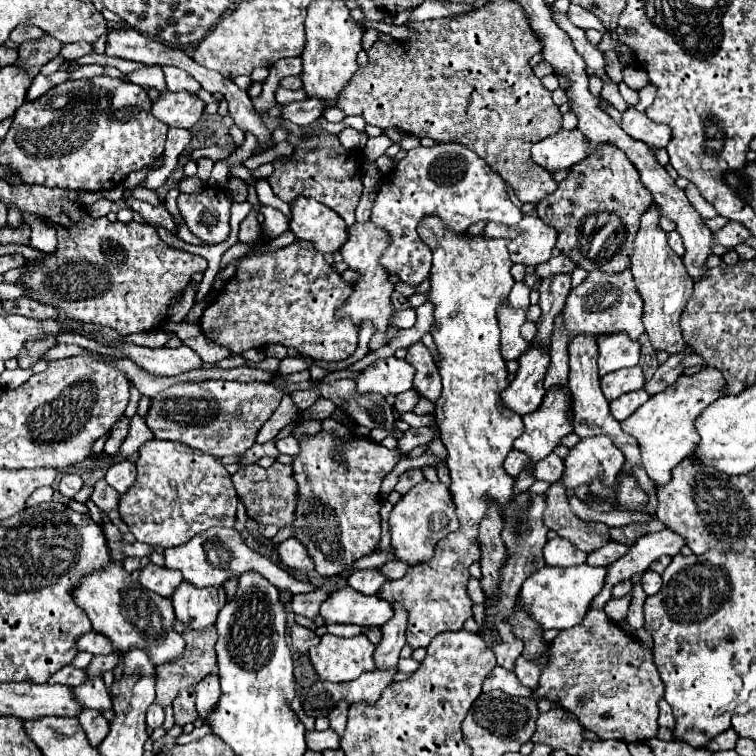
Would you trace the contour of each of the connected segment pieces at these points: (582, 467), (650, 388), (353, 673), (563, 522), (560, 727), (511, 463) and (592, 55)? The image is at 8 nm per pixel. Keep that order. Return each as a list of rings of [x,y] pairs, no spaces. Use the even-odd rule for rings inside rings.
[[[594,436],[594,438],[584,438],[580,440],[572,450],[570,454],[566,456],[564,460],[564,474],[562,478],[558,480],[558,484],[562,484],[566,490],[574,490],[578,488],[580,484],[586,484],[590,486],[594,480],[600,480],[606,488],[614,488],[616,484],[616,476],[620,474],[622,466],[624,466],[624,456],[622,452],[612,444],[610,438],[606,436]]]
[[[686,348],[686,352],[684,354],[680,354],[680,356],[672,356],[672,358],[668,358],[656,372],[654,372],[654,376],[652,376],[652,380],[648,380],[646,384],[644,384],[644,390],[652,396],[652,394],[658,394],[658,392],[662,392],[662,390],[666,390],[680,374],[682,374],[682,358],[686,356],[686,354],[692,354],[692,350],[690,348]]]
[[[324,634],[316,648],[310,648],[310,662],[320,680],[348,682],[364,672],[374,670],[374,644],[364,634],[354,638],[338,638]]]
[[[556,482],[546,490],[546,512],[544,512],[544,524],[550,530],[556,530],[558,536],[574,542],[580,550],[584,552],[592,552],[598,550],[602,546],[606,546],[610,542],[608,536],[608,526],[600,524],[600,522],[586,522],[580,520],[570,504],[568,504],[568,496],[566,490],[562,486],[558,486]]]
[[[556,702],[552,708],[538,716],[536,732],[530,738],[532,744],[546,744],[552,750],[566,750],[568,754],[578,754],[584,742],[584,726],[566,708]]]
[[[512,450],[506,456],[506,460],[504,460],[504,472],[510,474],[512,478],[516,478],[520,474],[520,470],[526,466],[526,462],[528,462],[528,456],[526,454],[522,454],[518,450]]]
[[[554,12],[554,22],[572,38],[572,44],[574,44],[576,52],[578,52],[578,54],[584,58],[584,62],[586,62],[586,72],[588,72],[588,74],[598,74],[598,76],[602,76],[604,82],[608,82],[606,72],[604,72],[604,64],[606,64],[604,54],[586,40],[584,30],[582,30],[582,28],[576,28],[576,26],[568,20],[566,14],[556,14],[556,12]]]

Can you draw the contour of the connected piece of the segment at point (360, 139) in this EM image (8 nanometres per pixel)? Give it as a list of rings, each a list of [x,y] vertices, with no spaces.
[[[346,128],[346,130],[342,130],[338,134],[338,140],[348,150],[362,150],[366,146],[366,142],[368,142],[368,134],[352,130],[352,128]]]

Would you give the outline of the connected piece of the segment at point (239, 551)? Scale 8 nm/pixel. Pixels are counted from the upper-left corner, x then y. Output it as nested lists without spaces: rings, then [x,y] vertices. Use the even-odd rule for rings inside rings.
[[[210,528],[210,530],[202,532],[202,534],[196,534],[190,542],[186,542],[182,546],[164,550],[164,556],[166,556],[166,568],[180,570],[186,582],[190,582],[192,586],[200,586],[200,588],[222,586],[228,578],[240,576],[246,570],[254,570],[254,572],[260,572],[264,578],[268,578],[278,588],[290,590],[292,594],[312,592],[314,590],[312,584],[306,584],[306,582],[300,582],[300,580],[292,578],[286,570],[282,570],[274,562],[270,562],[270,558],[250,550],[244,544],[242,536],[232,528]]]

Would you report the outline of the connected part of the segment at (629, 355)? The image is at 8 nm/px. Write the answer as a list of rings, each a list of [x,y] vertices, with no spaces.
[[[610,334],[598,338],[598,376],[608,372],[630,368],[638,364],[640,344],[630,340],[626,334]]]

